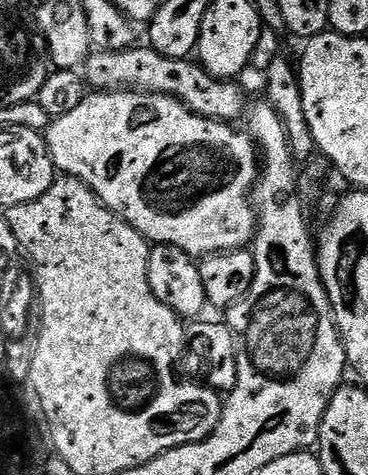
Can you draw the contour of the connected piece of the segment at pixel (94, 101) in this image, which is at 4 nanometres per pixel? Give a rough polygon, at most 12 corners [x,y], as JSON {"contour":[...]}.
{"contour":[[86,94],[54,168],[150,244],[239,251],[259,148],[170,95]]}

